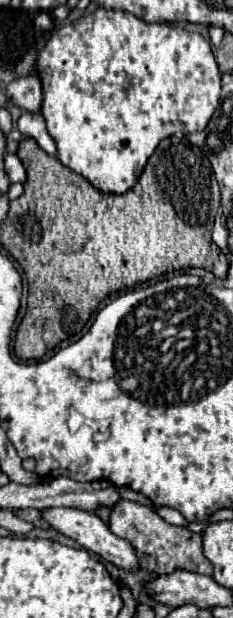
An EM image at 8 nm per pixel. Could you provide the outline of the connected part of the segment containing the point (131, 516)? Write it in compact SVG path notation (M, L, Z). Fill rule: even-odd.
M120 499L110 513L108 527L116 537L122 537L132 543L132 547L140 555L142 567L152 575L170 575L176 569L186 569L186 571L204 573L204 575L212 573L212 565L202 553L202 535L192 533L186 527L176 527L166 523L154 509L146 505Z

